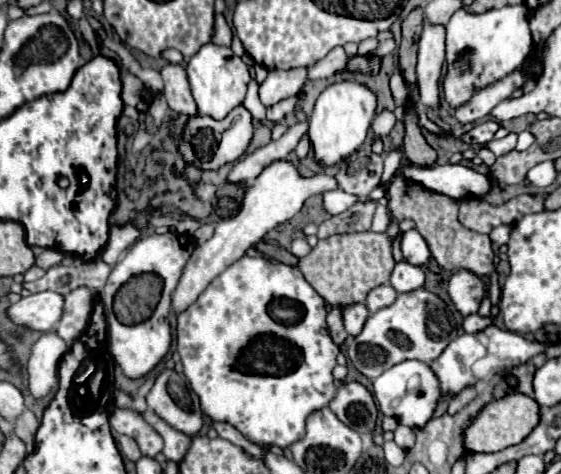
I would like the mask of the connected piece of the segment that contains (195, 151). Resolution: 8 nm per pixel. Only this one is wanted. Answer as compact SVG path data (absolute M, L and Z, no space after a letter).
M237 106L233 108L223 120L213 120L211 116L191 116L187 122L193 122L193 142L197 138L197 148L189 148L187 144L181 144L181 154L179 154L184 164L193 164L199 170L219 170L221 166L239 160L247 148L249 142L253 138L253 116L249 114L249 110L245 106Z

